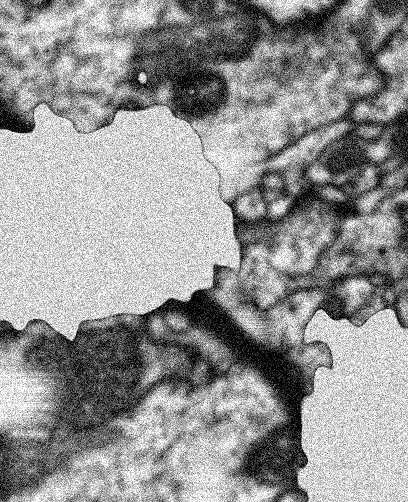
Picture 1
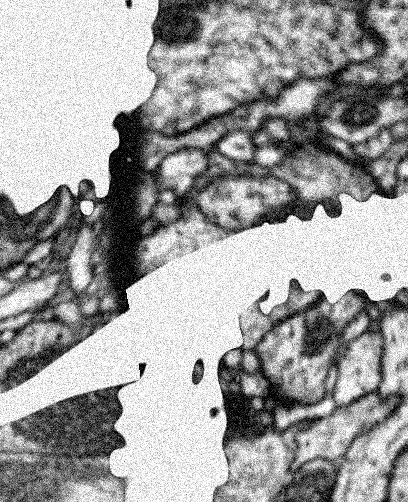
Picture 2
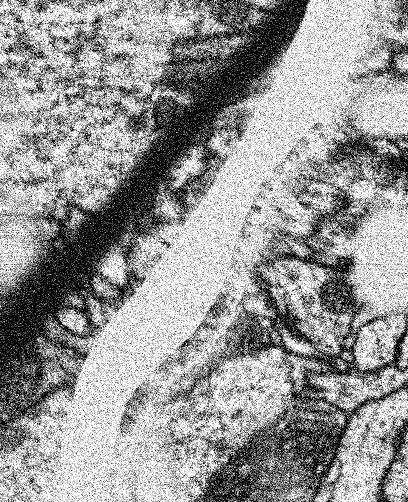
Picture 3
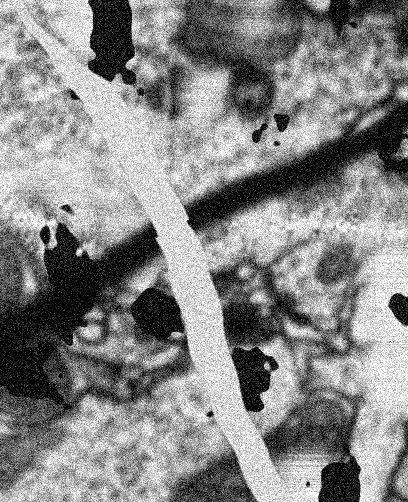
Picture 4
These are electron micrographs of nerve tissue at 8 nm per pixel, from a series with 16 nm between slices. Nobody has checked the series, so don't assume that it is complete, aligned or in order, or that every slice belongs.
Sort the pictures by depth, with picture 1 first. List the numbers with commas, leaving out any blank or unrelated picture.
1, 3, 4, 2

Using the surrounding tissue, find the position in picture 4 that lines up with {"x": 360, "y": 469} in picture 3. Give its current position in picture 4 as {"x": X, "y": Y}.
{"x": 372, "y": 462}

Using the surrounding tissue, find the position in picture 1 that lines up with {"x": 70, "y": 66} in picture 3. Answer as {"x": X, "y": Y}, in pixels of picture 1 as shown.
{"x": 46, "y": 75}

